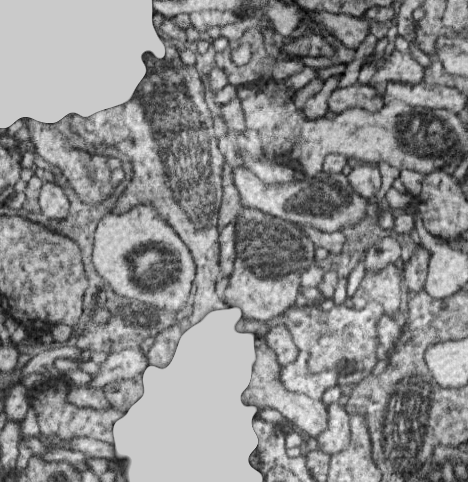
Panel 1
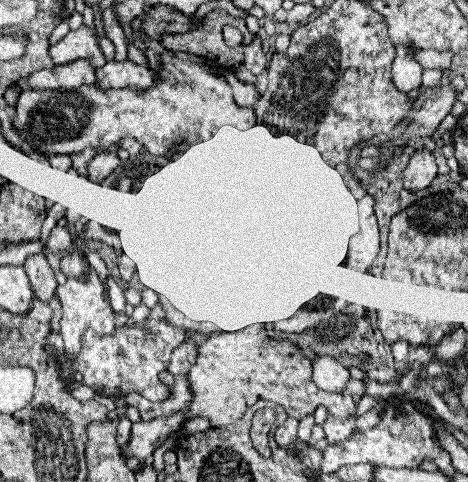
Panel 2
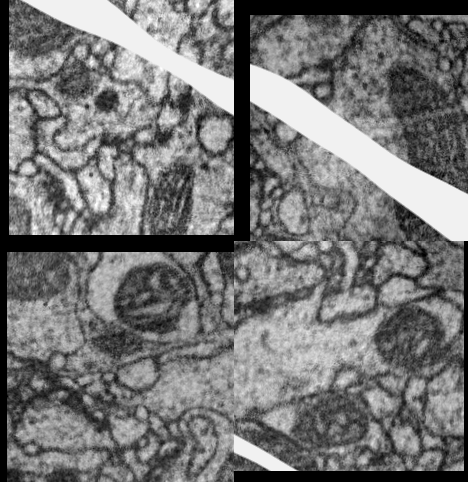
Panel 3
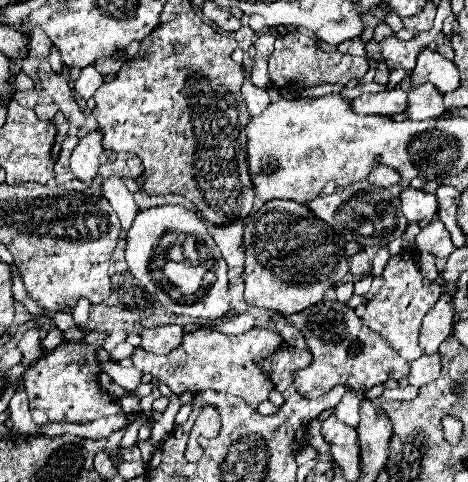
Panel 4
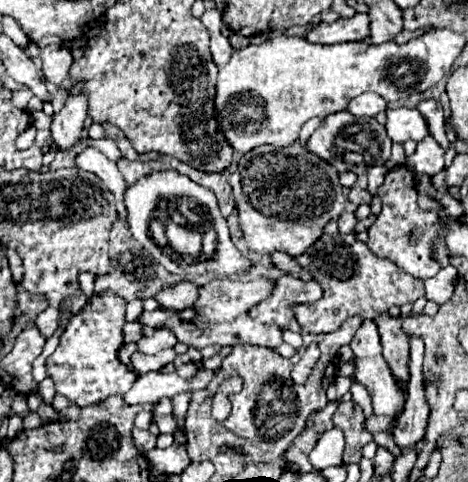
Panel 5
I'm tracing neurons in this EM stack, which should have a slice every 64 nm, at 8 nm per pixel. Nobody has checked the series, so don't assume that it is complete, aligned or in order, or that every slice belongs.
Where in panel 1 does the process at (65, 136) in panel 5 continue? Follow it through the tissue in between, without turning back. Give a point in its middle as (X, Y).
(53, 201)

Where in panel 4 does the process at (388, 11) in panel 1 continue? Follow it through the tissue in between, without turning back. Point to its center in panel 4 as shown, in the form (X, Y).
(423, 22)

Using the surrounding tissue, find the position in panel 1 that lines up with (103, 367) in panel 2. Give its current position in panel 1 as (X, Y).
(358, 346)

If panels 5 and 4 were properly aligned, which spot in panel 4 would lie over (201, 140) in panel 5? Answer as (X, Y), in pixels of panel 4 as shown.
(216, 183)

